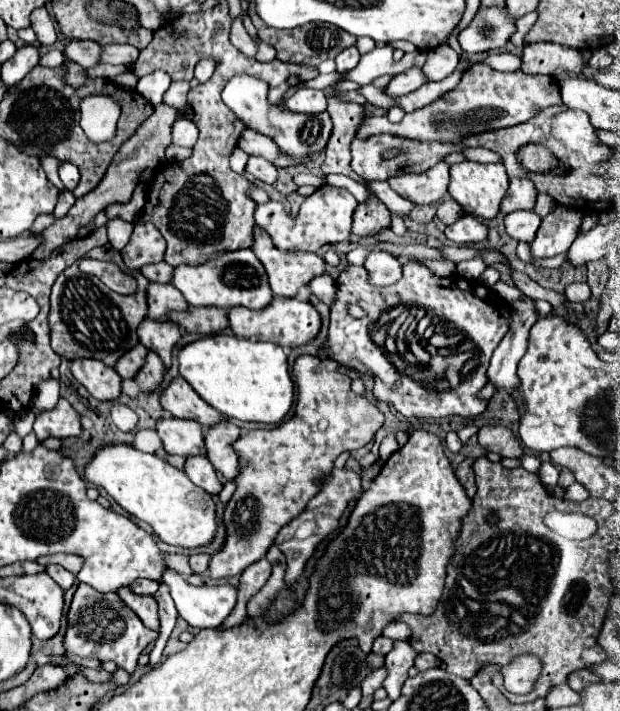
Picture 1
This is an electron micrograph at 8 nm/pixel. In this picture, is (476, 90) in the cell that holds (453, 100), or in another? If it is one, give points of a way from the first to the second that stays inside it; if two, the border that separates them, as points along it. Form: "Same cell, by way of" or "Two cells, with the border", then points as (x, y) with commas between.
Same cell, by way of (466, 106)

